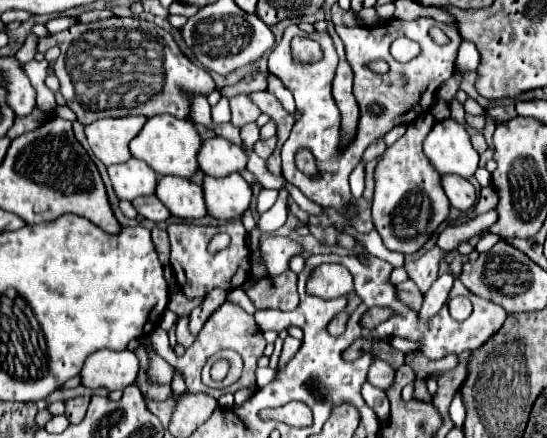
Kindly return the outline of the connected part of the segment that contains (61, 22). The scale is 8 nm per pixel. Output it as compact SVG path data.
M56 16L56 18L52 18L52 20L46 22L46 30L48 30L50 34L56 34L56 32L66 30L68 26L74 26L74 24L76 24L76 20L70 18L70 16Z

